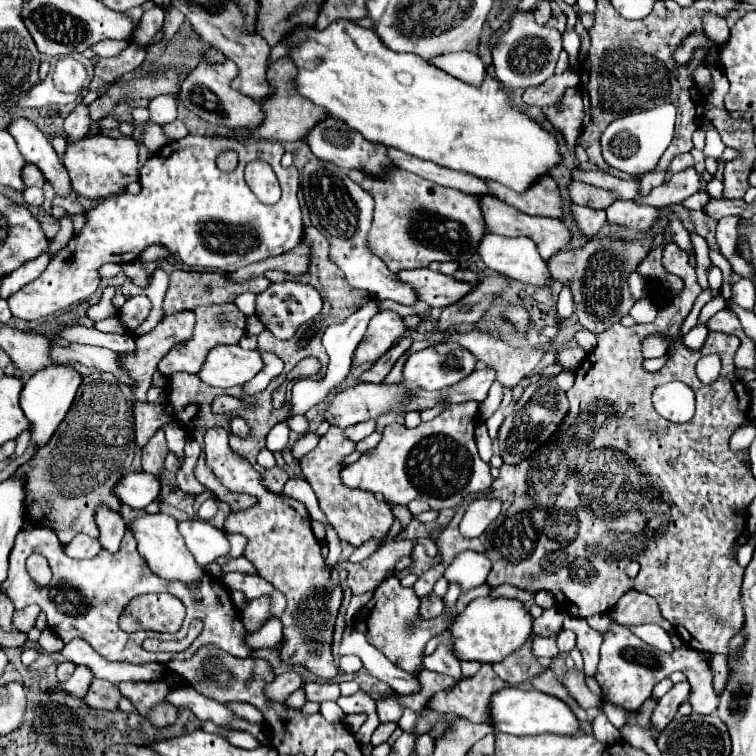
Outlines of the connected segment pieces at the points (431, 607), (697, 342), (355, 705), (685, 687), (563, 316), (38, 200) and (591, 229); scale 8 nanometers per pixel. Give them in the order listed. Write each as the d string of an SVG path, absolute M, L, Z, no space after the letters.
M429 593L425 597L421 597L421 605L419 605L419 619L431 619L437 617L443 611L443 599L437 597L435 593Z
M697 325L693 327L685 337L683 337L683 345L687 349L701 349L703 343L707 339L707 327L705 325Z
M359 691L351 697L339 697L337 705L345 713L373 713L375 711L375 701L371 701L365 691Z
M683 681L683 683L673 685L673 689L665 697L659 699L657 707L651 713L651 723L657 729L657 733L661 733L663 727L667 727L671 723L679 705L683 703L683 699L687 699L687 695L689 695L689 683Z
M563 287L559 295L559 303L557 303L557 323L563 323L571 317L573 317L573 297L571 297L569 287Z
M27 187L27 189L23 191L23 197L25 197L25 201L27 201L29 205L35 205L35 207L41 207L43 201L45 201L43 191L37 189L37 187Z
M571 205L571 213L575 215L575 219L577 219L577 223L579 223L579 227L585 235L599 233L599 229L605 223L605 211L593 211L593 209L587 209L587 207Z

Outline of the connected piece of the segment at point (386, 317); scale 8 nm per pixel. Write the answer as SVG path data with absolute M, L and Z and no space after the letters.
M379 311L359 343L353 359L353 367L361 363L375 363L385 351L389 351L407 331L407 325L403 323L403 317L399 317L395 311Z

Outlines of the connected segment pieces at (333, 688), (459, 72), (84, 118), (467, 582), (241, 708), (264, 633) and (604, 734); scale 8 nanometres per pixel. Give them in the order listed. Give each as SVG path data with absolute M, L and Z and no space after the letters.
M315 681L315 683L305 683L305 699L307 701L327 701L329 695L341 695L339 685L331 681Z
M471 51L437 55L429 63L439 67L441 71L465 81L465 83L471 83L471 85L481 85L481 79L485 75L485 67L483 67L481 59Z
M79 103L67 117L65 117L65 137L67 141L77 141L77 139L83 139L87 133L89 133L89 127L91 127L91 117L89 117L89 105L83 105Z
M461 551L455 555L453 563L445 571L445 579L457 581L465 591L479 587L485 583L487 575L491 571L491 561L477 551Z
M229 705L229 709L237 711L237 715L241 715L251 723L263 723L263 713L253 705Z
M277 617L267 619L257 631L245 633L245 643L249 649L269 649L281 641L281 621Z
M603 713L593 719L593 735L605 745L614 744L621 738L619 729L615 729Z

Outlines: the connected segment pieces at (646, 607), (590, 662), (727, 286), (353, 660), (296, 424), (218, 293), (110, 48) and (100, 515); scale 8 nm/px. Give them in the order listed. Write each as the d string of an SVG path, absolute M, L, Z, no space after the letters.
M629 591L625 593L617 607L613 607L613 611L609 613L617 623L621 625L641 625L641 623L657 623L659 627L663 627L665 631L673 631L673 625L663 619L663 615L659 613L659 605L653 597L645 595L645 593L637 593L637 591Z
M571 615L565 617L563 621L565 629L571 629L577 633L577 649L583 655L585 661L585 673L593 675L599 663L599 645L601 645L601 635L593 631L585 619L573 619Z
M709 247L709 259L711 259L711 263L715 267L719 267L723 271L723 289L721 289L721 295L727 301L731 301L731 273L733 273L731 263L727 261L727 257L719 249L713 249L713 247Z
M355 655L342 656L339 660L339 668L346 673L357 672L362 668L362 662Z
M303 415L289 417L289 419L287 419L287 425L289 425L291 431L295 431L295 433L299 433L299 435L305 435L305 433L307 433L307 427L309 427L309 423L307 423L307 419L305 419Z
M171 271L169 273L169 289L163 301L163 317L173 315L177 311L193 311L199 305L213 305L213 303L231 303L237 295L245 293L245 291L253 291L253 293L261 293L269 287L269 279L265 275L257 277L257 289L253 287L253 281L245 281L245 283L235 283L229 281L225 275L219 273L195 273L195 271Z
M106 39L95 45L92 45L90 49L100 57L113 57L118 55L129 44L130 42L128 41Z
M99 505L95 511L95 523L99 527L99 543L107 551L117 551L127 529L127 523L123 521L121 513L111 511L107 505Z

